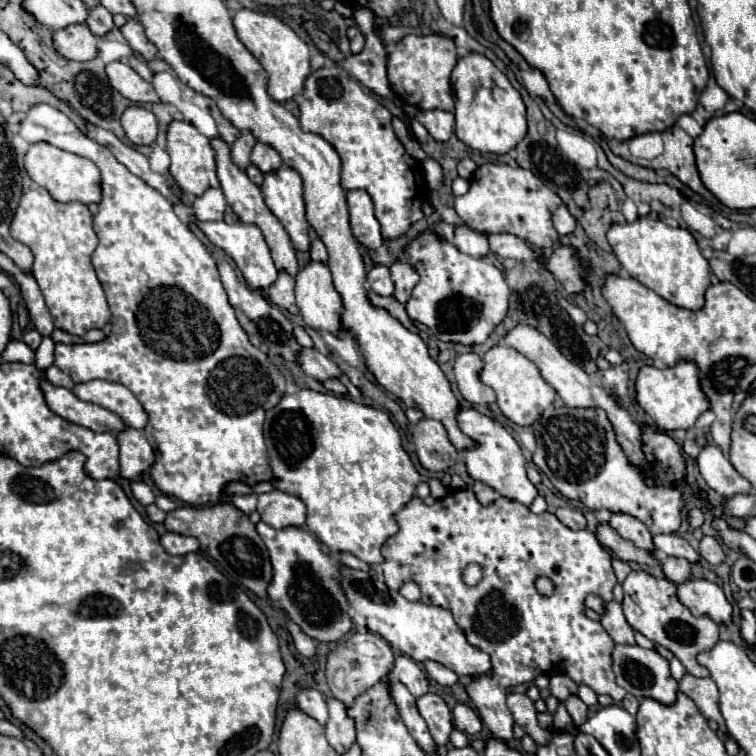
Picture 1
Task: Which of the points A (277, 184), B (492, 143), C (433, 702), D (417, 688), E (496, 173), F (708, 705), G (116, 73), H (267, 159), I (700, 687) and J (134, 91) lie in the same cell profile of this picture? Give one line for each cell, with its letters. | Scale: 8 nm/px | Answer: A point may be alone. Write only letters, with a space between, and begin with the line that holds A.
A
B
C
D
E
F I
G J
H

